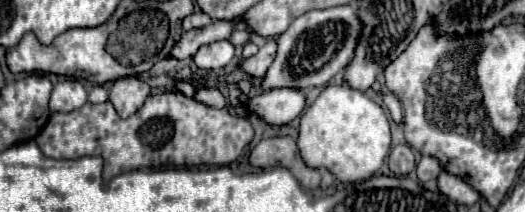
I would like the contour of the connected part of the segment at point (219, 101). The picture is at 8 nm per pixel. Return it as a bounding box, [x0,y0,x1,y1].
[194,87,226,109]

